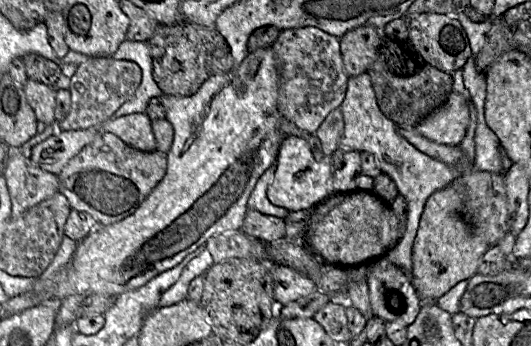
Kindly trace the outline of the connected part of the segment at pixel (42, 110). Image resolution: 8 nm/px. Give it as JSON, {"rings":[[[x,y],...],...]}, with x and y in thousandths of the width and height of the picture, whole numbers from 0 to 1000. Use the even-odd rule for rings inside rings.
{"rings":[[[53,228],[43,249],[43,260],[53,298],[64,318],[70,347],[87,361],[105,358],[102,318],[107,257],[68,231]]]}

